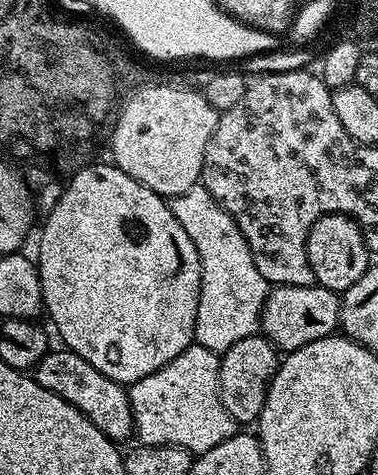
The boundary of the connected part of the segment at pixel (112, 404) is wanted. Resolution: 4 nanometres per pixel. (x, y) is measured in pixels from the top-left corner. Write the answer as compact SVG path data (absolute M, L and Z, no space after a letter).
M65 348L50 349L34 366L32 377L36 380L36 384L40 384L40 388L48 388L48 392L56 392L56 396L68 400L68 404L84 412L84 416L88 416L88 420L92 420L92 424L96 424L96 428L104 432L104 436L123 440L122 438L134 434L134 417L127 387L104 376L104 372L92 368L92 364L76 356L76 352Z

